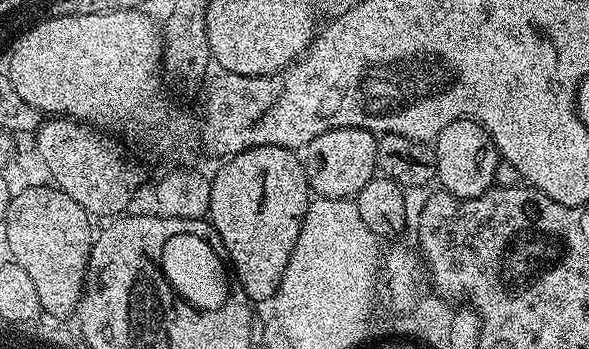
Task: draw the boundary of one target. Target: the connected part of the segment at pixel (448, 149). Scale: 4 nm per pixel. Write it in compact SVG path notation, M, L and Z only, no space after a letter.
M460 118L443 132L439 132L435 139L435 153L437 155L437 177L441 182L440 189L447 194L453 194L457 198L474 198L483 192L487 192L493 185L495 168L499 161L497 145L493 143L493 137L479 122L473 122L469 118Z

